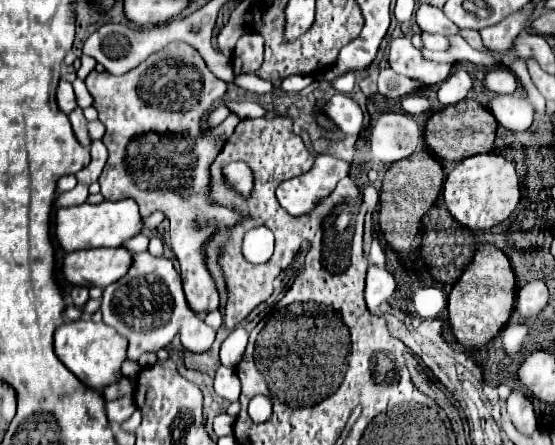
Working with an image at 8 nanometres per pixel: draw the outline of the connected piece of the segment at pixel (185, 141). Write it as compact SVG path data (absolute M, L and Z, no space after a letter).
M172 42L164 50L146 58L138 68L114 76L110 72L96 72L92 70L86 78L86 86L94 96L94 108L98 110L98 120L106 126L106 134L102 142L108 148L108 162L98 178L102 186L102 194L106 200L122 200L132 198L140 206L140 214L162 210L170 220L170 236L172 236L172 250L182 268L182 284L184 294L190 306L220 306L220 294L212 274L206 268L206 254L204 244L220 230L232 228L244 216L236 210L216 204L210 200L210 166L216 160L218 152L222 150L225 134L230 138L236 127L232 128L232 119L239 124L240 119L230 115L221 124L202 132L200 122L210 112L212 104L222 98L226 92L226 82L216 80L212 72L206 70L200 54L186 42Z

